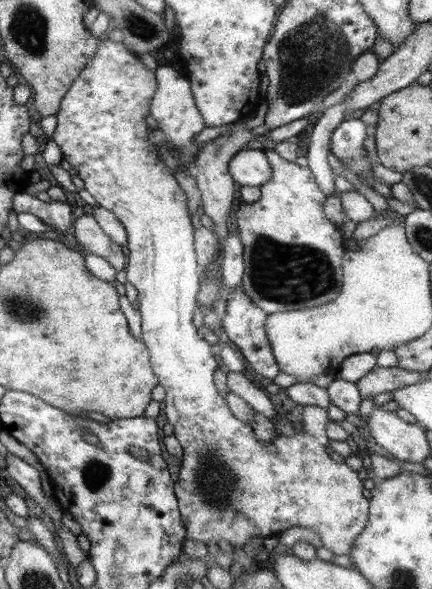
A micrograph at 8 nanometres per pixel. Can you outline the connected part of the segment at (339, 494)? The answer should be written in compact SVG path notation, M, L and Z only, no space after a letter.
M109 39L99 40L95 54L91 56L89 62L86 62L82 67L77 78L73 80L71 86L66 90L58 110L54 117L56 118L56 126L53 134L49 139L53 140L59 150L62 158L66 160L74 169L75 174L81 178L84 184L84 189L91 194L95 199L97 206L103 208L113 214L113 217L124 227L127 240L127 250L129 251L129 258L127 259L126 268L124 269L126 275L126 282L131 284L137 290L136 301L138 304L137 310L140 314L140 328L143 345L147 348L150 357L150 366L153 374L157 377L157 384L164 389L165 397L163 399L163 412L167 422L173 428L173 436L179 441L183 450L181 455L181 467L178 472L177 481L174 484L173 495L176 496L178 502L178 511L180 512L183 527L185 527L185 540L195 542L217 542L218 540L225 540L231 544L239 544L242 546L254 536L261 538L269 538L271 534L280 534L288 528L293 526L301 526L307 530L313 530L315 534L322 540L322 546L330 550L335 555L348 554L349 546L353 542L353 538L362 532L367 522L368 514L368 500L363 497L362 481L357 477L357 473L351 470L345 463L337 463L327 455L327 435L326 424L329 422L327 418L326 409L319 408L319 406L304 406L301 408L301 427L295 430L293 436L285 437L278 435L271 441L259 441L251 427L247 423L237 420L232 412L228 409L226 400L221 397L212 381L212 372L218 366L211 355L211 345L205 340L202 340L197 334L197 329L191 323L192 313L195 312L197 306L195 305L195 296L200 288L200 274L197 260L194 254L194 229L191 226L189 211L186 208L186 196L179 188L174 176L165 168L165 164L157 158L157 145L151 144L147 138L147 133L150 128L145 122L145 117L149 115L149 103L151 97L157 89L157 82L155 80L154 72L149 71L143 66L139 56L129 52L121 42L113 42Z

